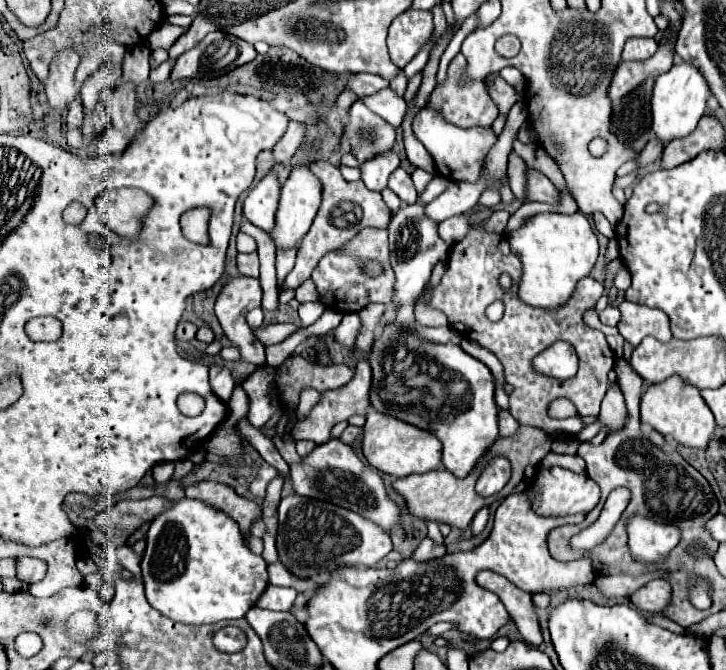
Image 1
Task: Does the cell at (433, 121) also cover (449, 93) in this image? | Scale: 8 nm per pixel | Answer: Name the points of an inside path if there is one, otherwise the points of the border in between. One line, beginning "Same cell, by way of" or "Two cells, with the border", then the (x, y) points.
Two cells, with the border (427, 106), (437, 109), (444, 116), (444, 119), (446, 121), (450, 121), (450, 123), (453, 123), (458, 127), (472, 128), (492, 126)

